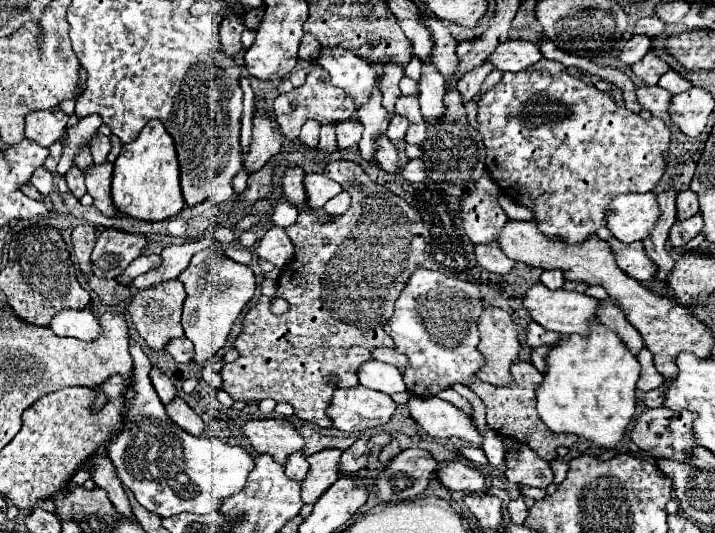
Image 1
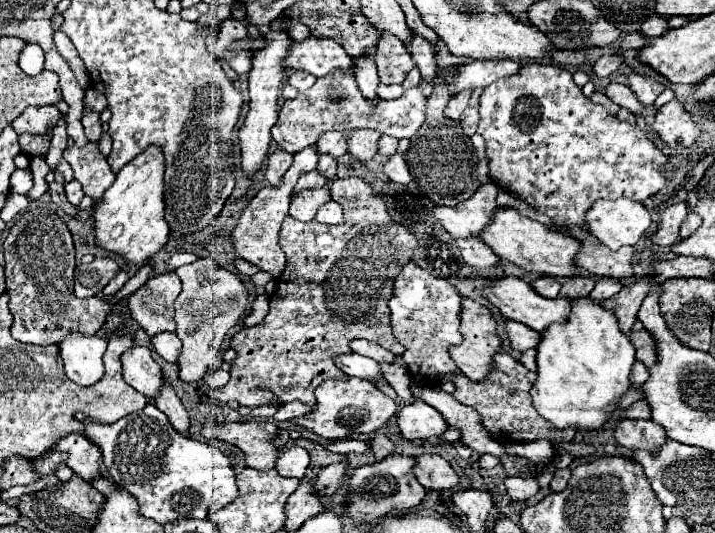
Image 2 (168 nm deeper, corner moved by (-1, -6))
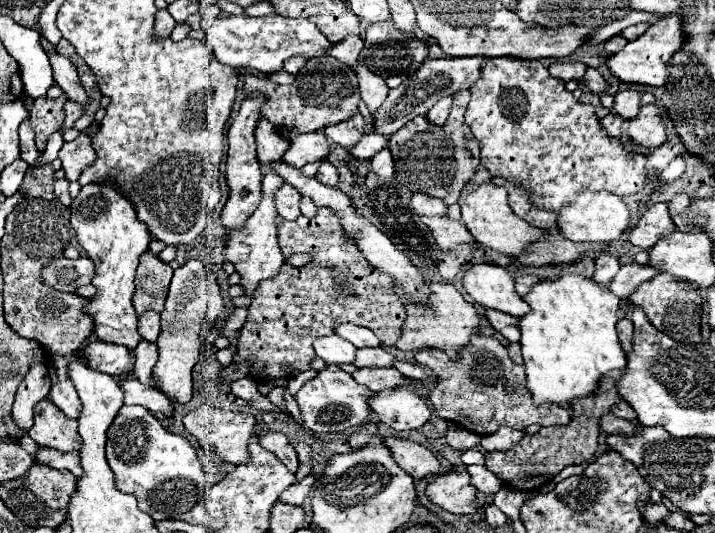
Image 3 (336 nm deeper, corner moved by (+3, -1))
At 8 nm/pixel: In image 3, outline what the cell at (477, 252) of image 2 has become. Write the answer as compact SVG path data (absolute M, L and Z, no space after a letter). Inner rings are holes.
M423 216L423 222L431 228L437 244L445 250L457 250L463 244L473 244L475 238L471 232L465 228L465 224L451 220L451 218L427 218Z

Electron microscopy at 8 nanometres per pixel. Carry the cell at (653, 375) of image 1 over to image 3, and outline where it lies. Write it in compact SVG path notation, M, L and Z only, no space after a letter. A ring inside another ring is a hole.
M623 370L607 372L605 380L601 380L601 388L595 392L595 396L587 396L585 400L577 400L577 404L571 404L573 416L569 426L549 426L541 428L533 434L525 434L523 440L507 450L507 452L489 452L485 456L485 466L507 486L533 492L541 484L551 482L565 466L571 464L583 464L587 462L595 450L597 450L597 436L599 436L599 418L607 412L611 412L611 406L621 400L617 392L617 380L623 376Z

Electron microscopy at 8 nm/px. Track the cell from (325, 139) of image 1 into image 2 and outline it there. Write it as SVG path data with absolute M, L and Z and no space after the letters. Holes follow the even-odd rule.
M321 155L319 163L317 163L317 171L325 177L325 179L335 179L335 171L337 171L337 161L329 155Z

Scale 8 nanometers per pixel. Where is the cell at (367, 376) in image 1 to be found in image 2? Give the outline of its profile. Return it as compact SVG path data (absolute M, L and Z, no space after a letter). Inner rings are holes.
M343 353L343 355L337 355L333 361L349 377L359 377L359 379L381 377L379 363L369 359L369 357L363 357L363 355L357 355L357 353Z

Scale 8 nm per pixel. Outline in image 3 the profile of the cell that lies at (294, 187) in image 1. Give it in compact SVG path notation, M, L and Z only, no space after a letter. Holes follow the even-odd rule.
M265 118L259 120L257 124L257 154L259 154L259 162L261 166L267 170L269 164L275 164L283 158L285 150L289 148L289 140L285 140Z

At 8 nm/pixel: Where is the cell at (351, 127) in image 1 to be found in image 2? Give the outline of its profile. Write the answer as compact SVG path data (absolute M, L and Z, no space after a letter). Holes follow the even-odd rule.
M329 131L329 133L323 133L317 143L317 155L331 155L331 157L341 157L347 153L347 143L345 143L345 133L335 133L335 131Z

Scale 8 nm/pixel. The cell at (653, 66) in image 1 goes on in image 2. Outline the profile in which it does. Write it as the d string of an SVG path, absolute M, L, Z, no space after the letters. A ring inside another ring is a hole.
M629 73L629 89L637 95L641 105L651 107L657 95L663 91L663 85L659 85L657 81L649 81L647 77L641 77L637 73Z

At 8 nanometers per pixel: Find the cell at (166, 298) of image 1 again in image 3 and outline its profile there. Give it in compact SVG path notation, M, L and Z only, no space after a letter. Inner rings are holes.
M147 252L141 258L135 278L135 296L133 308L141 316L147 310L161 312L165 308L165 298L169 290L169 282L173 278L173 270L169 264L161 262L153 252Z

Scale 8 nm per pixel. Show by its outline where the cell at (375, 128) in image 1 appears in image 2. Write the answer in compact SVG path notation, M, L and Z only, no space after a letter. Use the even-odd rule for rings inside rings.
M365 55L365 57L357 57L357 73L355 73L355 79L357 79L357 85L361 89L361 93L371 99L371 101L377 101L377 85L379 85L379 77L377 77L377 69L375 69L375 61Z

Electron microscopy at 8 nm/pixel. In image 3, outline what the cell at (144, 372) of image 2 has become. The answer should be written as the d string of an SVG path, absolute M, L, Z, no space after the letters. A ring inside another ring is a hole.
M93 340L79 352L89 360L89 366L99 372L111 376L129 376L133 372L135 354L121 344L105 344L101 340Z

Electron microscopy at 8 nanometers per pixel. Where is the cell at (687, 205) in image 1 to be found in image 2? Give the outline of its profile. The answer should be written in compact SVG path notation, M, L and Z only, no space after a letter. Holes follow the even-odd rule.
M677 203L677 205L667 207L659 217L659 225L657 225L655 233L649 235L653 245L659 245L659 247L673 245L679 239L679 225L687 217L687 213L689 213L689 209L685 203Z

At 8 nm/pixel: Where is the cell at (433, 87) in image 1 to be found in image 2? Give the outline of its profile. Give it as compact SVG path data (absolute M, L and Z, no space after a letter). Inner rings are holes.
M413 35L413 39L407 41L405 47L411 53L411 57L415 59L415 63L423 75L423 81L425 83L433 81L433 77L437 75L437 65L435 65L435 51L433 51L431 43L419 35Z

